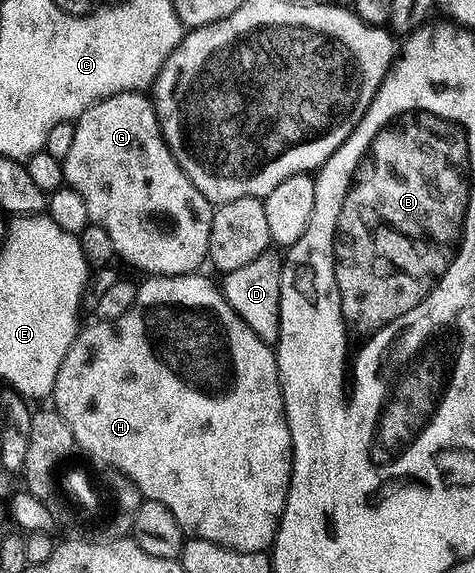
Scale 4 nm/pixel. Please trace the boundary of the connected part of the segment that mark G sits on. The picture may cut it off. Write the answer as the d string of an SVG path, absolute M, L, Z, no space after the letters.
M136 90L120 92L85 110L74 122L72 149L63 161L62 171L66 177L65 185L84 200L91 223L108 232L115 255L128 265L143 270L143 275L192 274L201 267L198 266L201 262L207 261L215 207L200 193L196 184L188 180L172 156L168 144L162 139L154 103L145 93Z

